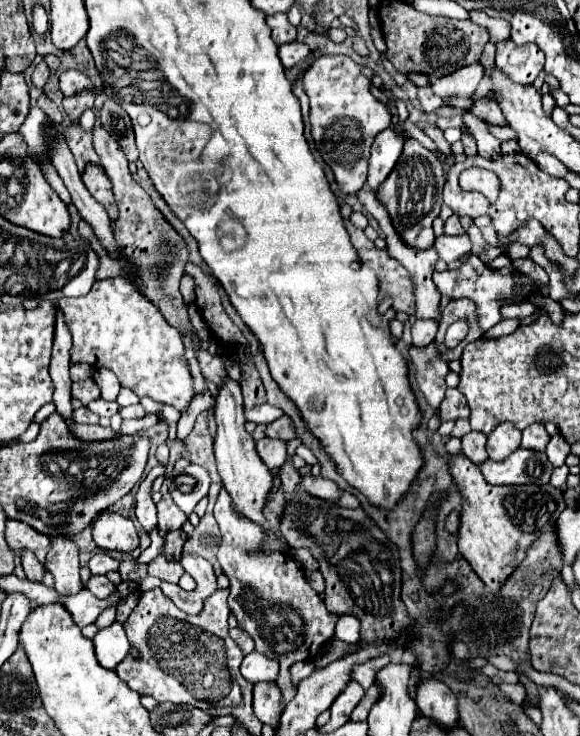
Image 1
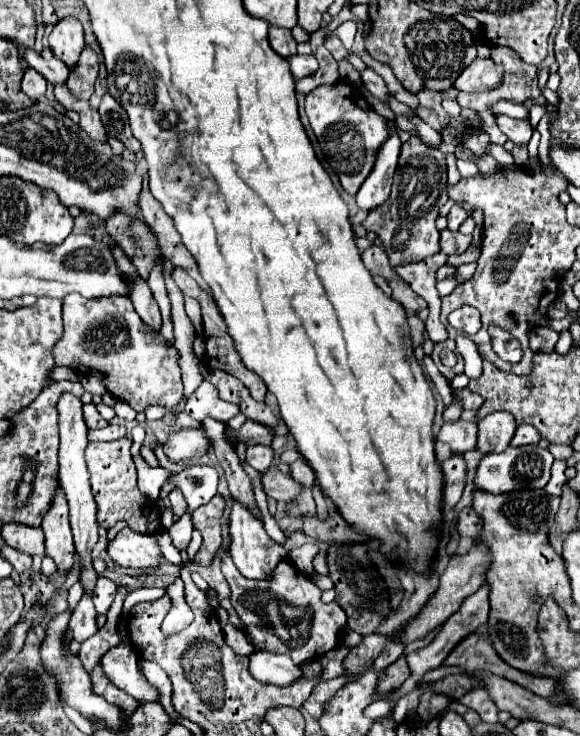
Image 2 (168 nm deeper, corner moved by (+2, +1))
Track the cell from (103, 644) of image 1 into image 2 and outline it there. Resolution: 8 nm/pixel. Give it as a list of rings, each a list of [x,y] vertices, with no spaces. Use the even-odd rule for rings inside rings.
[[[121,642],[113,648],[109,648],[101,656],[101,668],[115,684],[117,688],[125,690],[129,696],[133,696],[139,702],[157,702],[159,694],[157,690],[147,684],[147,680],[137,672],[137,652],[133,644]]]

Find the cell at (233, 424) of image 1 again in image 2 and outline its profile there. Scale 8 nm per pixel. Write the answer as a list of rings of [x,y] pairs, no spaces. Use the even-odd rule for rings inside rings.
[[[233,498],[231,506],[231,558],[237,566],[237,570],[247,576],[247,578],[259,578],[259,576],[269,576],[271,570],[275,568],[277,562],[287,558],[287,550],[283,544],[277,544],[263,528],[263,522],[247,508],[243,502]]]

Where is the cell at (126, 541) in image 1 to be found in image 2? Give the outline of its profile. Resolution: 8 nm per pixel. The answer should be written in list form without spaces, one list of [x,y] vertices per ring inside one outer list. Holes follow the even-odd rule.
[[[123,528],[107,544],[107,554],[113,562],[125,568],[151,568],[157,566],[161,558],[157,542],[149,534],[139,534],[131,528]]]

